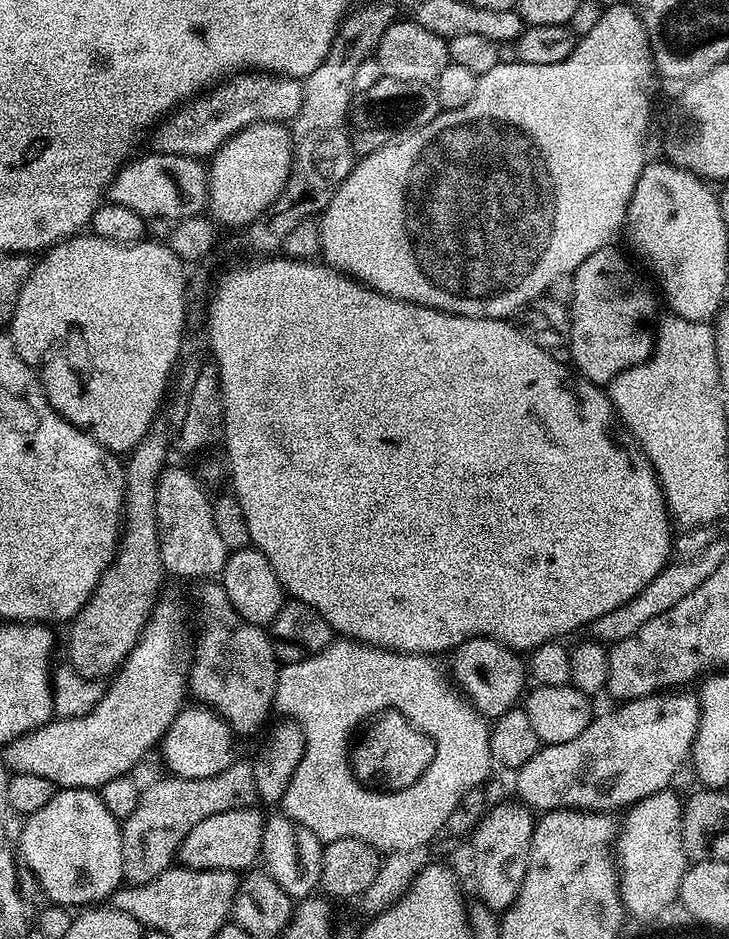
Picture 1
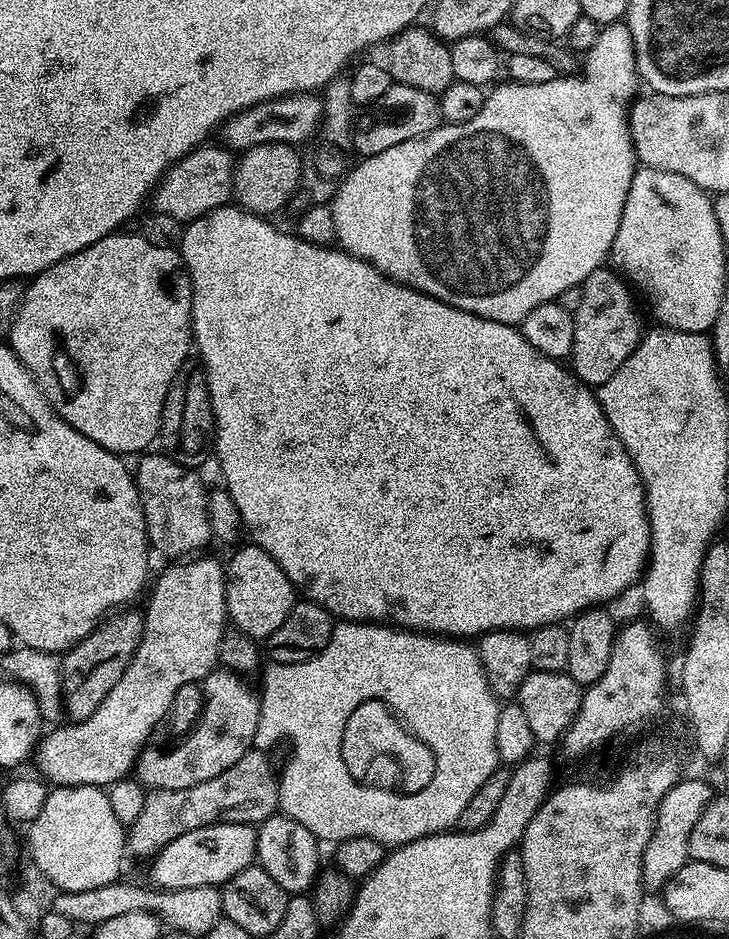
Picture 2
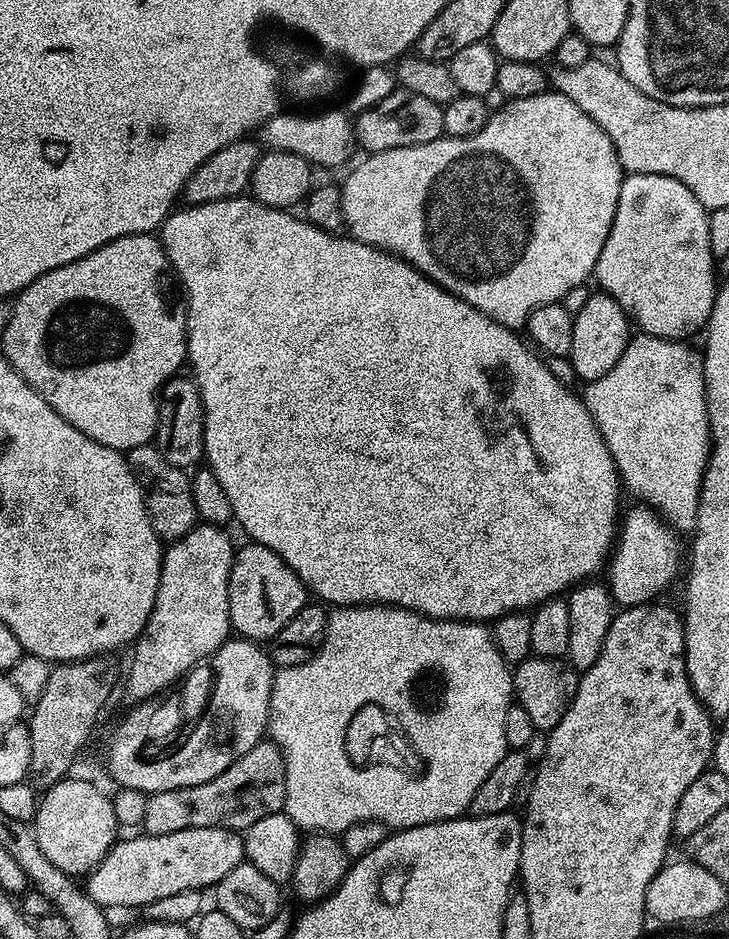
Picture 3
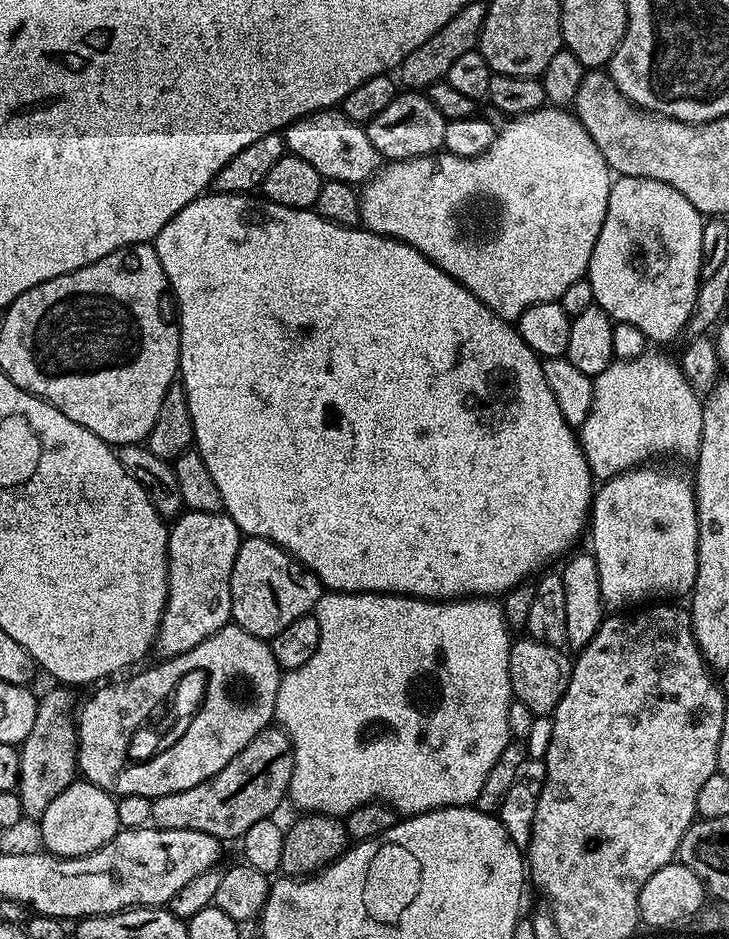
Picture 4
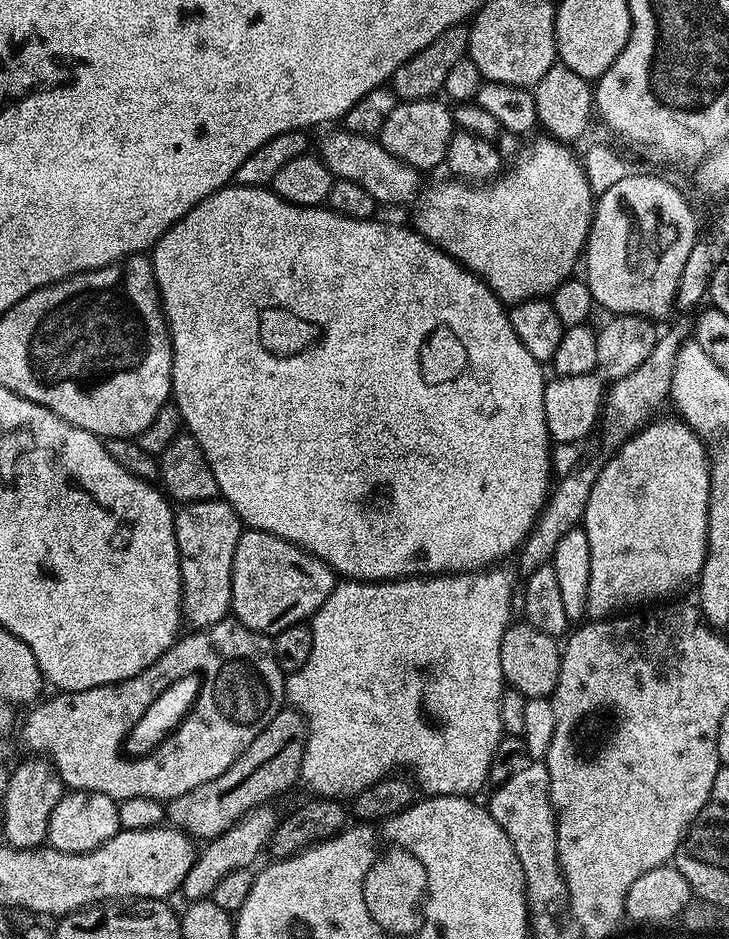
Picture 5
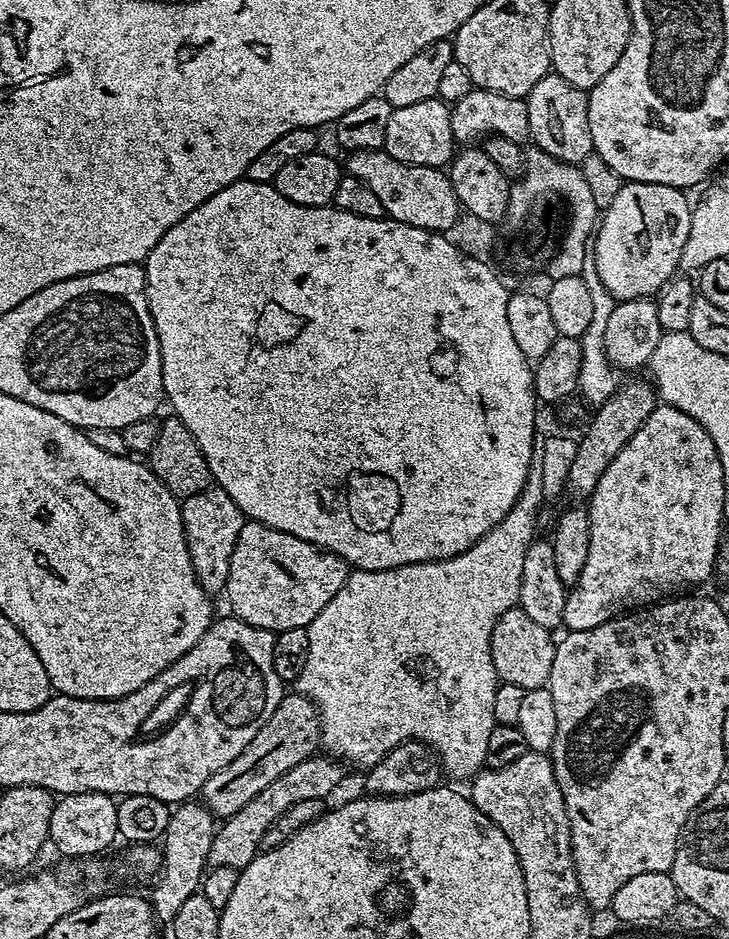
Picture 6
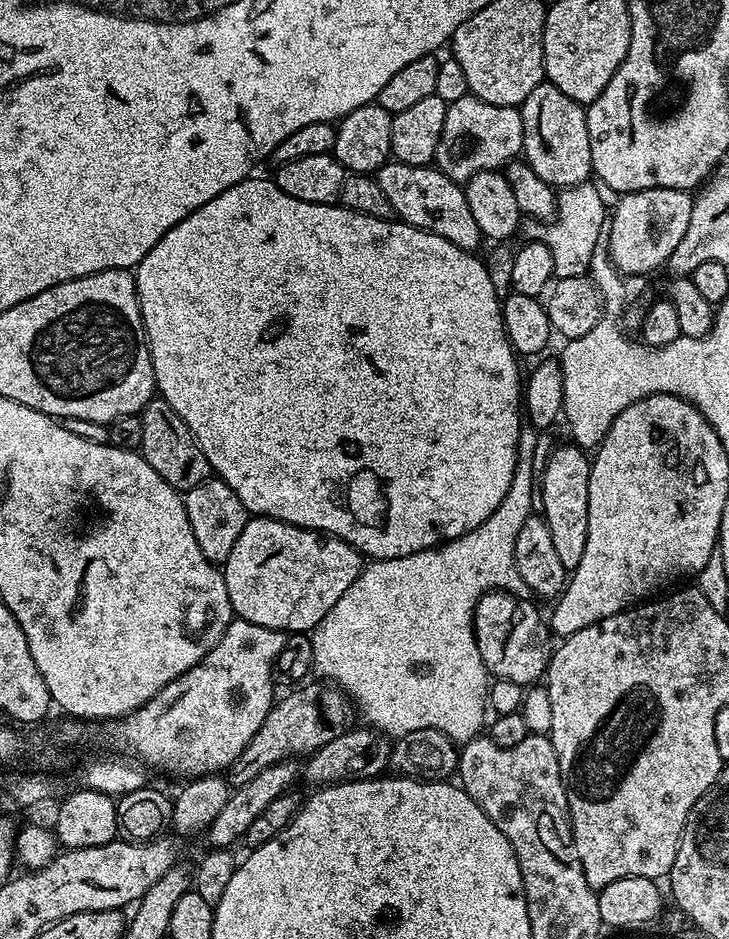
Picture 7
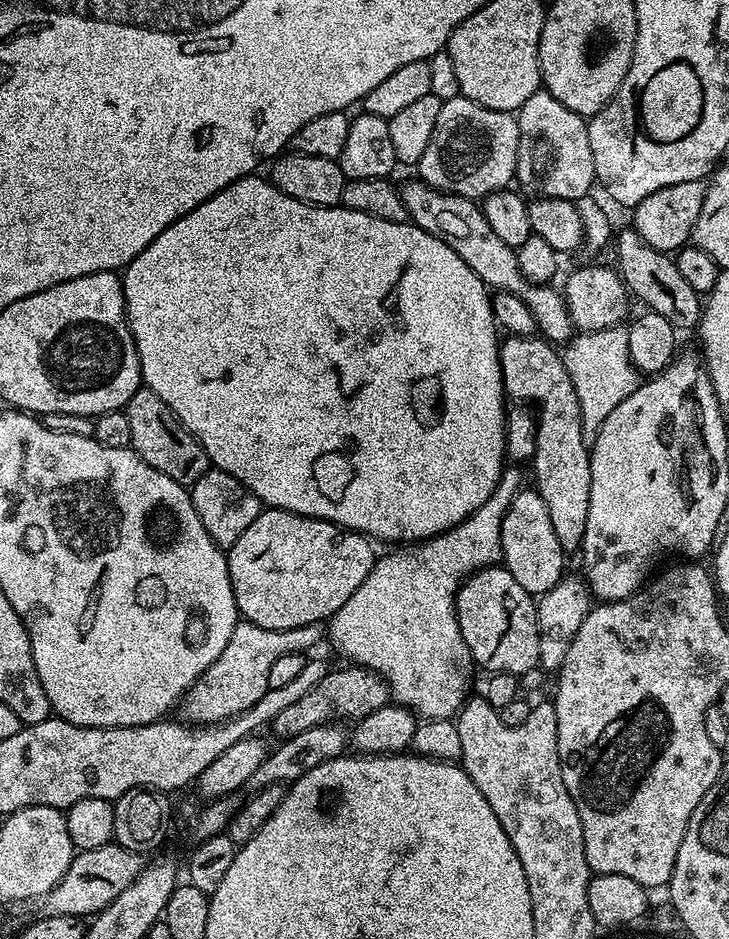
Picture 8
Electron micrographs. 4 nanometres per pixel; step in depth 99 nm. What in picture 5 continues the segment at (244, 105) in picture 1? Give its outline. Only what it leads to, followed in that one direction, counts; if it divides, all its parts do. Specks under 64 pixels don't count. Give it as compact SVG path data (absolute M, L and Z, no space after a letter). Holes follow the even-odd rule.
M337 130L321 142L318 155L335 179L358 182L358 186L362 186L366 194L373 196L377 205L408 203L411 205L422 191L421 173L406 162L394 158L394 154L390 154L390 150L386 150L379 139Z

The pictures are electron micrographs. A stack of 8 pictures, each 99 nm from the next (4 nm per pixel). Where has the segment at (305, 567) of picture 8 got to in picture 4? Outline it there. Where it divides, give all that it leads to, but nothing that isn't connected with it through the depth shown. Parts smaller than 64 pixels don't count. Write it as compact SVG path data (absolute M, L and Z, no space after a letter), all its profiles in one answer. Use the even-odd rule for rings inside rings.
M249 536L241 539L240 549L234 558L234 570L230 574L230 598L232 599L232 620L240 627L245 628L250 634L261 638L271 638L278 634L278 630L286 630L286 626L290 626L290 622L294 622L294 618L302 618L309 615L315 609L322 595L322 585L313 572L308 571L304 565L295 560L294 557L289 556L283 548L280 548L272 540L264 540L261 536Z

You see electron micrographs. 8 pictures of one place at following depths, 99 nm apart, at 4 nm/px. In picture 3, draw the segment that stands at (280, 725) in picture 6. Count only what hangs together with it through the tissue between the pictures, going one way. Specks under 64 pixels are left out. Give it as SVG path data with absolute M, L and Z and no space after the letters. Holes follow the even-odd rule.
M265 738L230 766L226 766L218 778L210 778L210 782L202 782L202 786L151 793L146 802L146 818L142 828L150 836L174 834L187 828L247 830L259 819L283 809L285 790L286 766L283 754L272 739Z

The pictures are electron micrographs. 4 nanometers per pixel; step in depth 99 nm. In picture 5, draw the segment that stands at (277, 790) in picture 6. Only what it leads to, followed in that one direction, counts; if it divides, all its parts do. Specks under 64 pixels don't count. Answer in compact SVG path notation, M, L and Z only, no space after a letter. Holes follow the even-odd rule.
M271 803L258 805L234 826L230 826L230 830L218 834L199 849L195 862L190 866L190 874L186 874L186 878L180 884L180 892L185 896L185 901L209 899L214 886L218 886L218 882L222 882L226 874L234 874L234 870L253 867L252 863L259 858L260 851L264 852L269 847L269 840L278 823L278 815L276 816L272 807Z

